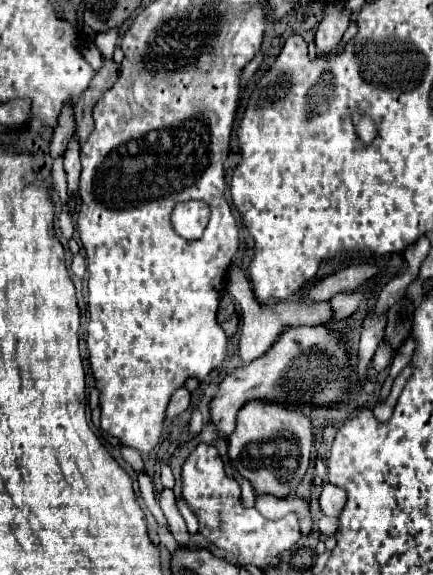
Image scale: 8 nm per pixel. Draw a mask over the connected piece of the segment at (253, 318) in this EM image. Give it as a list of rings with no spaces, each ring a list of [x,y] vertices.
[[[231,268],[229,270],[229,280],[227,280],[227,292],[235,302],[241,306],[241,340],[239,340],[239,358],[243,362],[253,362],[265,350],[277,340],[277,334],[285,326],[323,326],[333,322],[333,310],[329,302],[279,302],[279,304],[259,304],[251,292],[251,286],[247,282],[247,276],[243,274],[241,268]]]

